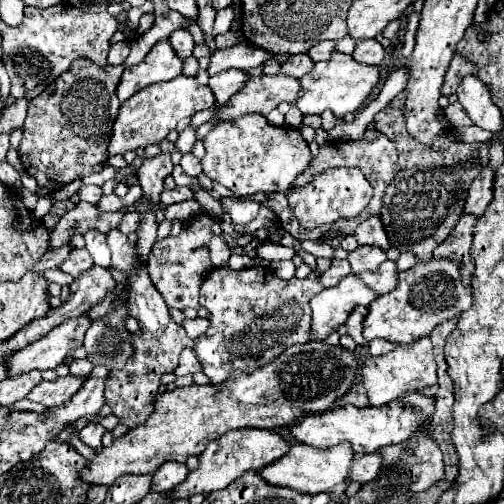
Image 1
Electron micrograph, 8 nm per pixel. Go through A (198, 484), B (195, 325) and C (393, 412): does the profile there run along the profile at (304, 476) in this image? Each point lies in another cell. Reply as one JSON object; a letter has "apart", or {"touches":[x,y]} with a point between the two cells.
{"A":{"touches":[275,459]},"B":"apart","C":{"touches":[329,446]}}

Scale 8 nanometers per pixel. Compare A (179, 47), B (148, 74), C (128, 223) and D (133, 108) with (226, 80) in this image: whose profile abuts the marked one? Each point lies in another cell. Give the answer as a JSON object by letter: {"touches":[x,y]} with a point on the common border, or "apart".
{"A":"apart","B":"apart","C":"apart","D":{"touches":[212,92]}}

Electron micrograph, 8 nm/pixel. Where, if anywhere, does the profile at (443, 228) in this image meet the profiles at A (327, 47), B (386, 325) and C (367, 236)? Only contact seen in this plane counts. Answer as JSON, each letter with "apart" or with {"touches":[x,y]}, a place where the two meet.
{"A":"apart","B":{"touches":[425,261]},"C":{"touches":[385,230]}}

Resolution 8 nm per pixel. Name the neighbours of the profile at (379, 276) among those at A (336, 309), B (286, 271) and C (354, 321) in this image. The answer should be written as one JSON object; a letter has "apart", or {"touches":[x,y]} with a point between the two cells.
{"A":{"touches":[366,284]},"B":"apart","C":"apart"}

